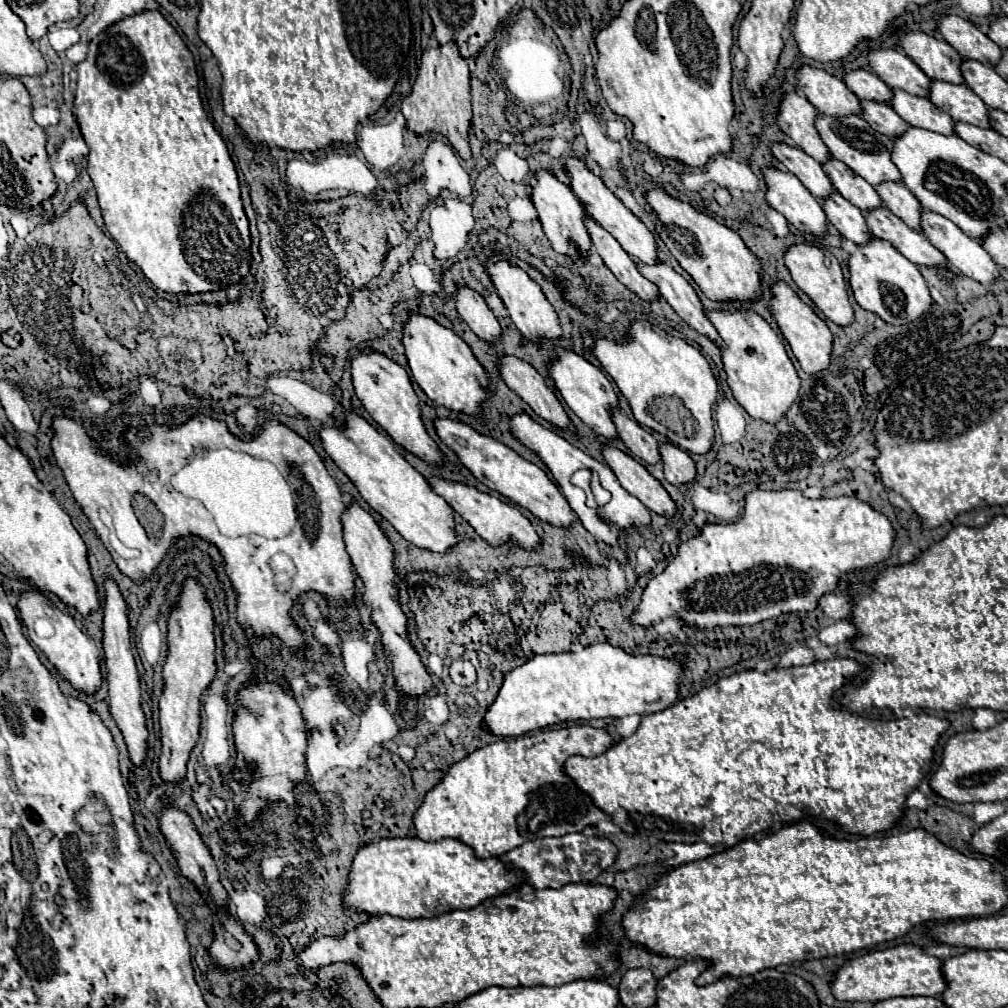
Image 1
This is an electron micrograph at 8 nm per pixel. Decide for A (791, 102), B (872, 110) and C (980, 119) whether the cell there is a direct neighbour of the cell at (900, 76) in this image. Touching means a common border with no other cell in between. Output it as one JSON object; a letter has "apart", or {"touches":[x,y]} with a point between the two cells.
{"A":"apart","B":"apart","C":{"touches":[929,88]}}

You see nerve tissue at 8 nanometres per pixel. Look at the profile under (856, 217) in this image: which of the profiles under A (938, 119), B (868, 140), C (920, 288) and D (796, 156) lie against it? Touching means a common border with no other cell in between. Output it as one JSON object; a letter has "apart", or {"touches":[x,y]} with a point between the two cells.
{"A":"apart","B":"apart","C":{"touches":[866,243]},"D":{"touches":[828,197]}}

